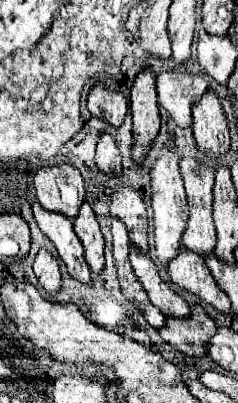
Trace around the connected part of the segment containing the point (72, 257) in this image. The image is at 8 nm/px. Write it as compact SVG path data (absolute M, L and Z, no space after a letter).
M38 202L32 204L32 210L34 210L34 218L36 218L38 228L52 240L52 244L56 246L60 258L64 260L70 276L74 276L80 282L90 282L92 272L84 260L82 244L72 230L72 220L58 214L58 212L44 210Z

